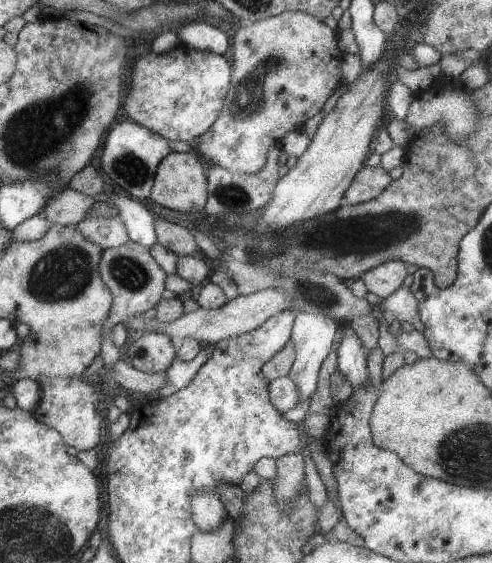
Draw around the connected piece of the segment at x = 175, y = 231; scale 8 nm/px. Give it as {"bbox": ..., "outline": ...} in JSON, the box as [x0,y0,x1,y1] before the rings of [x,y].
{"bbox":[155,216,201,256],"outline":[[[156,216],[155,231],[157,241],[163,247],[176,253],[177,256],[201,255],[190,228],[180,227],[176,223],[170,223],[170,221]]]}

